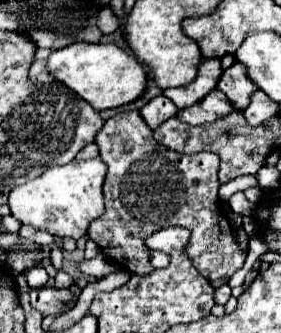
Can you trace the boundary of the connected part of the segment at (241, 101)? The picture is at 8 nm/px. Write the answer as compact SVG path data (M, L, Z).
M234 62L230 68L222 72L218 88L228 96L232 108L240 112L248 106L252 92L258 90L250 80L246 80L246 70L240 62Z

